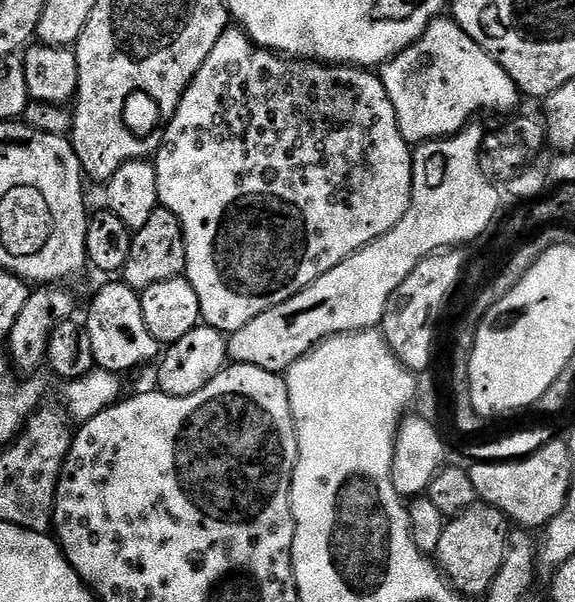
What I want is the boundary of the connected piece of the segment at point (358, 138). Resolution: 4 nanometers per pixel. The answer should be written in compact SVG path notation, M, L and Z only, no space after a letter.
M229 27L214 43L214 51L202 63L202 71L194 75L190 87L182 95L178 111L163 126L164 138L160 150L154 153L156 183L160 205L173 213L184 232L186 243L186 267L188 282L194 287L194 295L200 300L200 316L203 324L225 335L237 333L250 319L258 319L262 311L286 303L298 291L302 291L316 277L326 275L342 259L354 255L374 239L386 235L406 215L412 194L412 149L400 133L398 119L394 115L394 103L386 95L386 87L375 72L355 65L333 65L323 61L305 61L285 57L271 49L264 49L248 38L240 27Z

